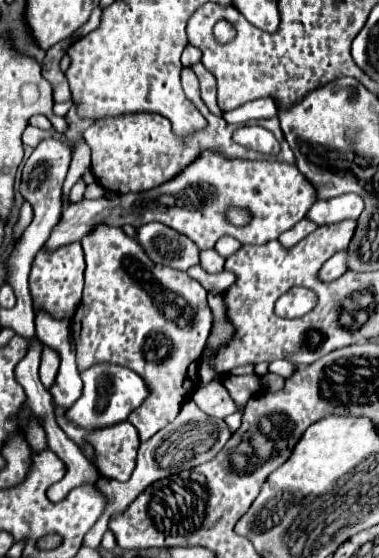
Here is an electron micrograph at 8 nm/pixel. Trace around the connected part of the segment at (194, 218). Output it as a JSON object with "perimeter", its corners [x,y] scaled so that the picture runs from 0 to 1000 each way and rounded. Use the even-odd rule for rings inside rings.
{"perimeter":[[[536,274],[515,292],[504,292],[488,306],[478,306],[456,324],[430,328],[414,339],[383,342],[383,346],[335,346],[335,349],[303,349],[303,357],[219,357],[203,367],[182,367],[156,400],[140,407],[140,418],[129,421],[129,432],[119,435],[119,446],[156,446],[177,435],[214,432],[214,425],[240,414],[261,400],[319,407],[330,400],[367,407],[398,396],[420,396],[446,403],[451,410],[493,421],[525,446],[562,446],[573,428],[588,421],[609,421],[631,428],[641,439],[694,439],[704,432],[731,428],[747,414],[768,410],[784,396],[794,396],[821,367],[831,364],[831,339],[815,332],[815,324],[784,306],[778,296],[731,292],[731,289],[609,289],[578,274]],[[599,364],[652,364],[652,375],[668,382],[668,396],[652,407],[615,407],[604,396],[594,396],[594,375]]]}

